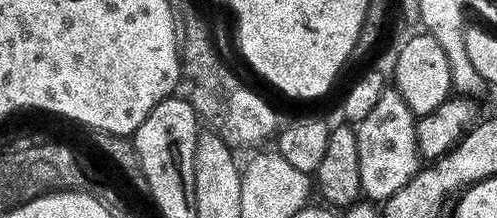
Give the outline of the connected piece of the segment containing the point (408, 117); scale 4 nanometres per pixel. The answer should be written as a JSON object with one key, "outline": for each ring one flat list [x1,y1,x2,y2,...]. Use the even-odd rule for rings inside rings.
{"outline":[[385,87,382,98,374,105,374,110,366,114,356,125,358,138,358,166,362,170,361,193,369,201,383,202,390,198,422,167,422,157,416,137,417,116,412,108,397,92,395,87]]}

